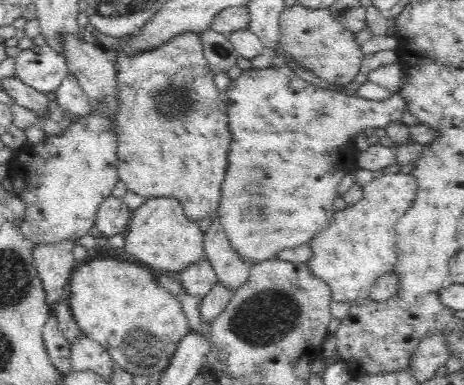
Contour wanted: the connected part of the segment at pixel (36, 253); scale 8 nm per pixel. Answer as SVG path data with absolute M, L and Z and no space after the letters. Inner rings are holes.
M62 240L58 244L33 246L33 263L46 293L45 302L51 306L65 297L69 280L79 264L72 255L74 242Z

